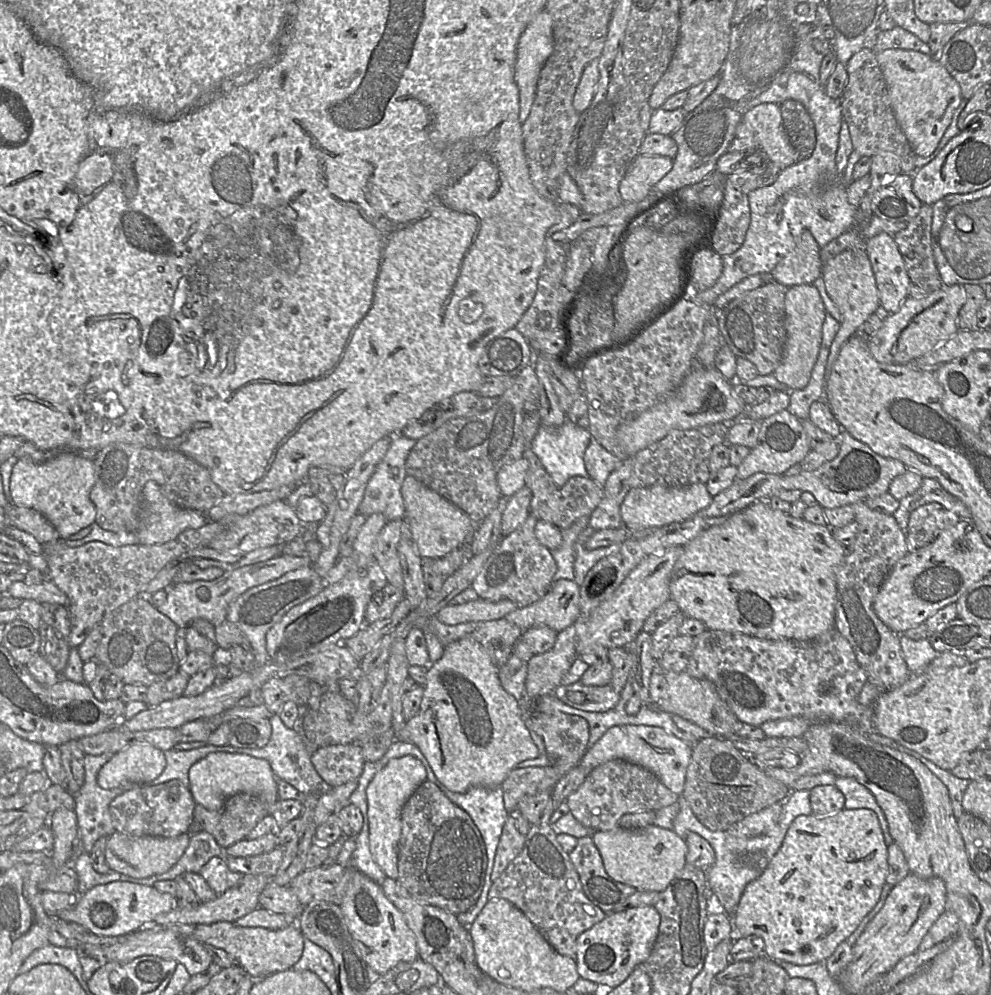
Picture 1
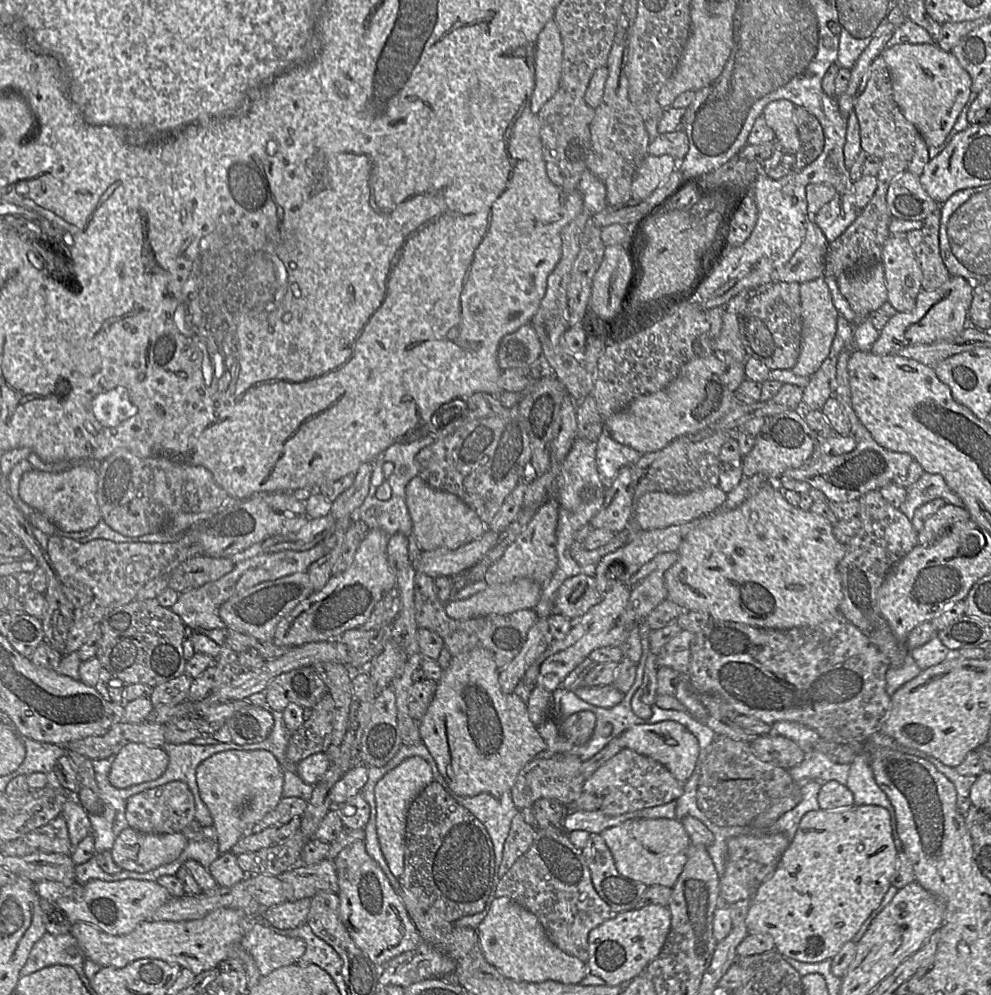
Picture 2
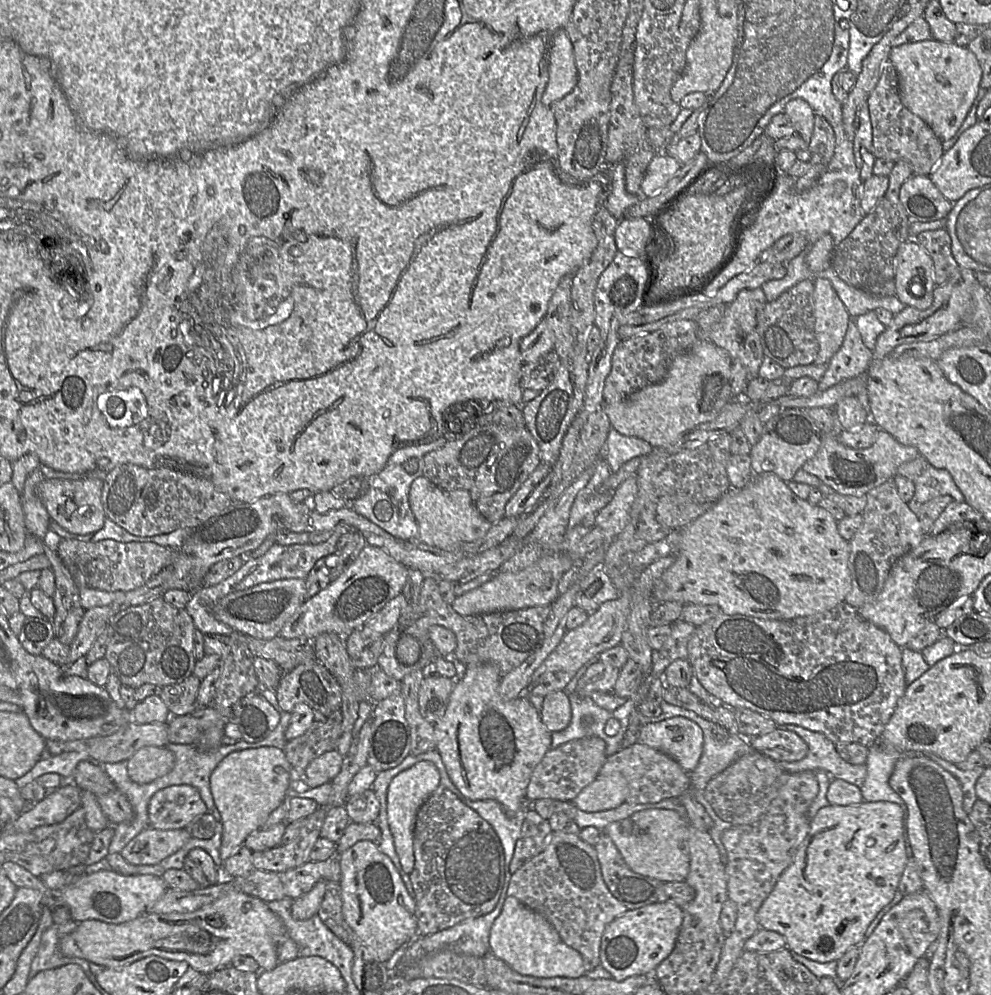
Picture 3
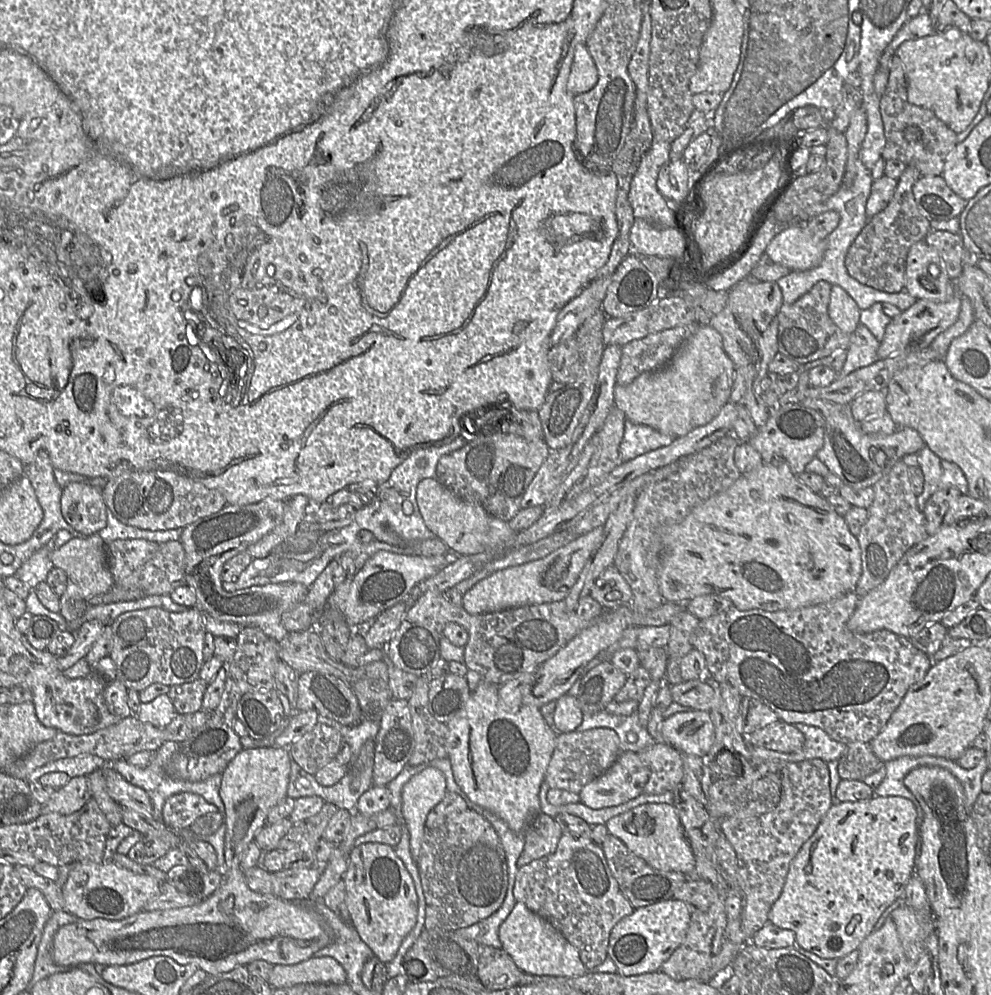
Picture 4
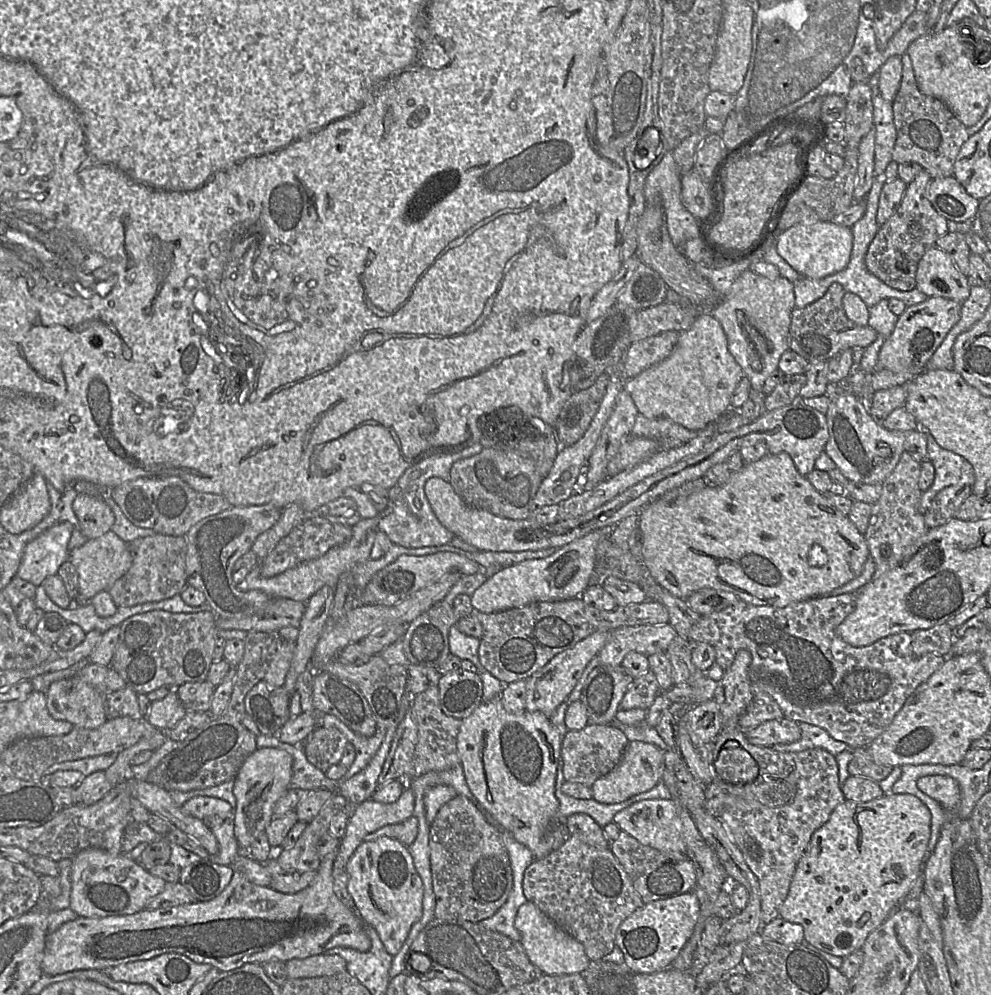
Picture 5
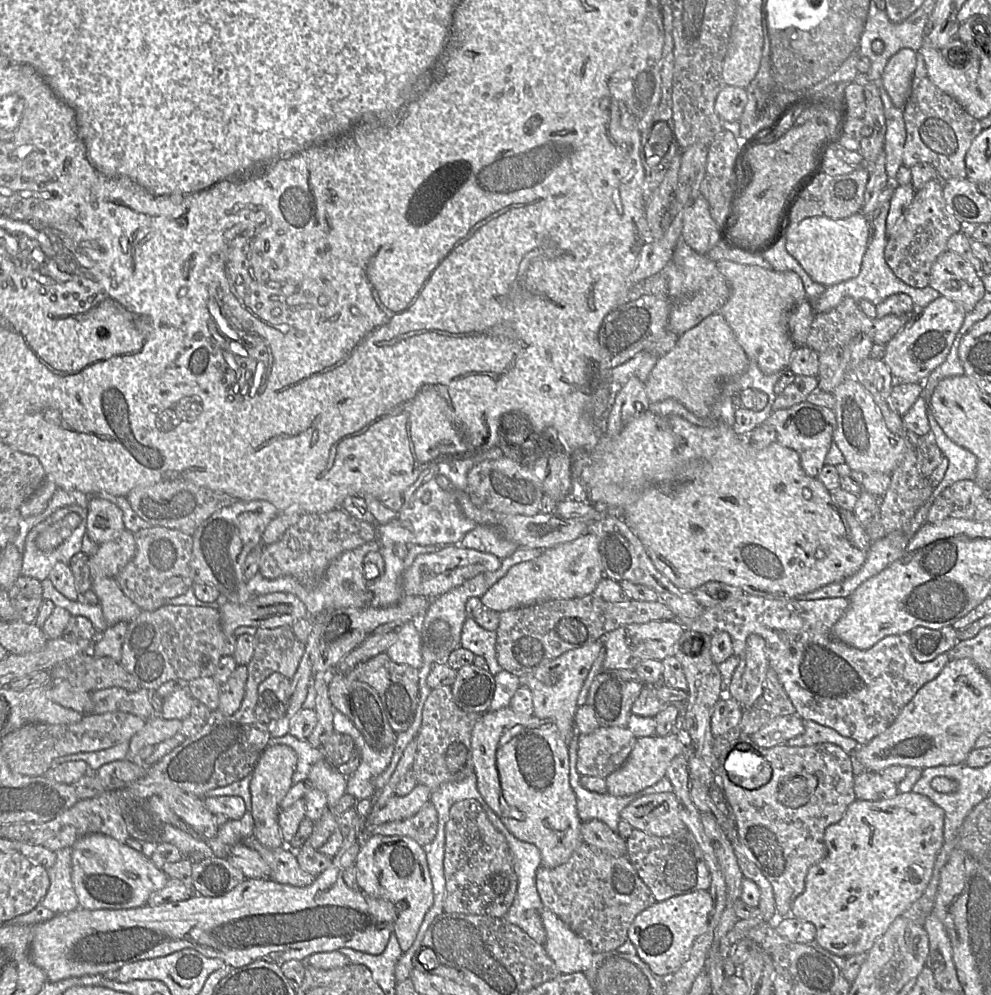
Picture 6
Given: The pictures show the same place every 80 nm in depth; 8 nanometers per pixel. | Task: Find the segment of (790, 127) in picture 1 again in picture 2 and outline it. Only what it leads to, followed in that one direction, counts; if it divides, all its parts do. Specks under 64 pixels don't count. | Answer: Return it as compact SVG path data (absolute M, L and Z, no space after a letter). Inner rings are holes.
M795 106L794 124L801 147L795 155L794 170L800 170L816 160L824 148L824 133L817 118L802 106Z

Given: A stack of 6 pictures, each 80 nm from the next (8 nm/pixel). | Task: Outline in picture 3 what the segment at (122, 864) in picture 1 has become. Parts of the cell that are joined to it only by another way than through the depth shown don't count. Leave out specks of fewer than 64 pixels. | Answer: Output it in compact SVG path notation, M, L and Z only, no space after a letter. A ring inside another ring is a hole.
M147 827L121 851L121 856L133 865L153 865L181 849L190 839L184 829L158 830Z

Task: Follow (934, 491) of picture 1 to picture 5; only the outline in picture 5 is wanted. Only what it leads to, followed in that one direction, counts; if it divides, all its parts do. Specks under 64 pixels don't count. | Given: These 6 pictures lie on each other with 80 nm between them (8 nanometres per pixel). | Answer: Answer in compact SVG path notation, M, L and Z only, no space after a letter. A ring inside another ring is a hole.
M931 435L927 439L927 460L935 469L935 477L920 499L919 508L923 515L942 489L952 485L973 486L975 482L973 466L962 456L939 446Z

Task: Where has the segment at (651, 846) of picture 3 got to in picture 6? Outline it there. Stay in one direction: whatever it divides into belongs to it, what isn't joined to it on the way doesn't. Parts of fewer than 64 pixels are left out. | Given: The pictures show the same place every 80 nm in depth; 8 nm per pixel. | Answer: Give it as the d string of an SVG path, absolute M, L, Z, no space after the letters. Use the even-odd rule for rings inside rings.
M673 792L640 797L622 809L620 818L634 830L658 837L672 836L684 828Z

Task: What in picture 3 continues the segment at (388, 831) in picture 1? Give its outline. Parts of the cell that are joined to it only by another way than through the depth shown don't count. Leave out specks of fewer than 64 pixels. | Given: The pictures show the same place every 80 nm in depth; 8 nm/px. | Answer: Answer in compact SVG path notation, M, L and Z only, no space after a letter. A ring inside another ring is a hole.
M420 761L397 774L390 782L387 790L387 823L393 838L395 851L400 860L400 873L407 875L414 866L413 832L416 815L422 804L440 785L440 774L435 765L428 761Z

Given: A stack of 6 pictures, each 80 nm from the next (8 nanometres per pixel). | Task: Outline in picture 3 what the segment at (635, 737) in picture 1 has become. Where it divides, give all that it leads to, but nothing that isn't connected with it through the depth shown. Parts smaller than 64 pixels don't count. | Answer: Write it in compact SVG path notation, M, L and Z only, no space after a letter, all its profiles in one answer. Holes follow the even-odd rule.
M684 717L642 725L637 742L673 760L688 774L698 765L703 750L702 729Z

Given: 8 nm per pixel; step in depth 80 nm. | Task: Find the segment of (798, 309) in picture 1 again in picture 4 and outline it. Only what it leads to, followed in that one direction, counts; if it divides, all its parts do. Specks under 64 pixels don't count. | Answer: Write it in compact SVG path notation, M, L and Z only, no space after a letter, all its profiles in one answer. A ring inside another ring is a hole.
M833 285L828 305L828 315L844 333L852 332L860 324L861 310L851 296L837 285Z

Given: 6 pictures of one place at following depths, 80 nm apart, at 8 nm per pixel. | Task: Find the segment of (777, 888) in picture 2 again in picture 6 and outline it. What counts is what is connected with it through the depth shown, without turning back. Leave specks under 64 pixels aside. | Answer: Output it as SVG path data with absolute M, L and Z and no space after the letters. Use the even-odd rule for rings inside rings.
M912 791L906 793L899 792L896 796L888 799L874 801L856 799L848 806L839 822L826 828L824 842L828 853L822 860L809 868L805 879L805 889L793 902L790 915L813 923L816 927L816 937L813 944L817 944L837 956L850 957L867 952L874 945L875 941L887 931L891 923L898 916L901 916L925 892L933 875L937 855L944 844L944 818L945 812L941 807L927 796Z

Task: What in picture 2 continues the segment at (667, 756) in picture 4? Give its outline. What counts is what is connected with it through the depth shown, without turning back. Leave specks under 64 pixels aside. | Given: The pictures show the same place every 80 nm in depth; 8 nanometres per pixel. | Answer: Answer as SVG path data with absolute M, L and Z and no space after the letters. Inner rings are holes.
M624 748L598 767L585 780L582 792L602 798L599 811L603 814L618 816L676 801L684 792L684 783L679 782L661 763L631 749Z

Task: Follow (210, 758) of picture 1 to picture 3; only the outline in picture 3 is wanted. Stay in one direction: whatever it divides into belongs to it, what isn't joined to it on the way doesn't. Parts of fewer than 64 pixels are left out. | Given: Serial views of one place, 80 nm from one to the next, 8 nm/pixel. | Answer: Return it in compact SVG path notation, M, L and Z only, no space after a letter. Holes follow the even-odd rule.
M259 747L228 754L210 776L210 790L223 827L220 856L225 861L245 839L260 829L267 816L285 801L291 764L284 749Z

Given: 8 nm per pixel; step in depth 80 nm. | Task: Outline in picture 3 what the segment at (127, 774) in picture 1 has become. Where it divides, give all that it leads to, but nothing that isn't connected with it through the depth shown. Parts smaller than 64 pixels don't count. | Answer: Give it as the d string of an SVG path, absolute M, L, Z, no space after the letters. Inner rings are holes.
M147 746L138 749L125 763L129 778L144 784L167 774L174 766L174 755L166 747Z

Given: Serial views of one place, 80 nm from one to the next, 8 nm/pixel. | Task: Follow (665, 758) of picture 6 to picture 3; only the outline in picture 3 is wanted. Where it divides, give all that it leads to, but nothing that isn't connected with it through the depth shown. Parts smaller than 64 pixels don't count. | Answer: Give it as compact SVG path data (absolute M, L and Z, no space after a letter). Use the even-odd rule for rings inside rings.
M615 772L605 776L598 775L573 799L572 803L584 812L601 812L625 803L627 794L627 780L621 773Z

